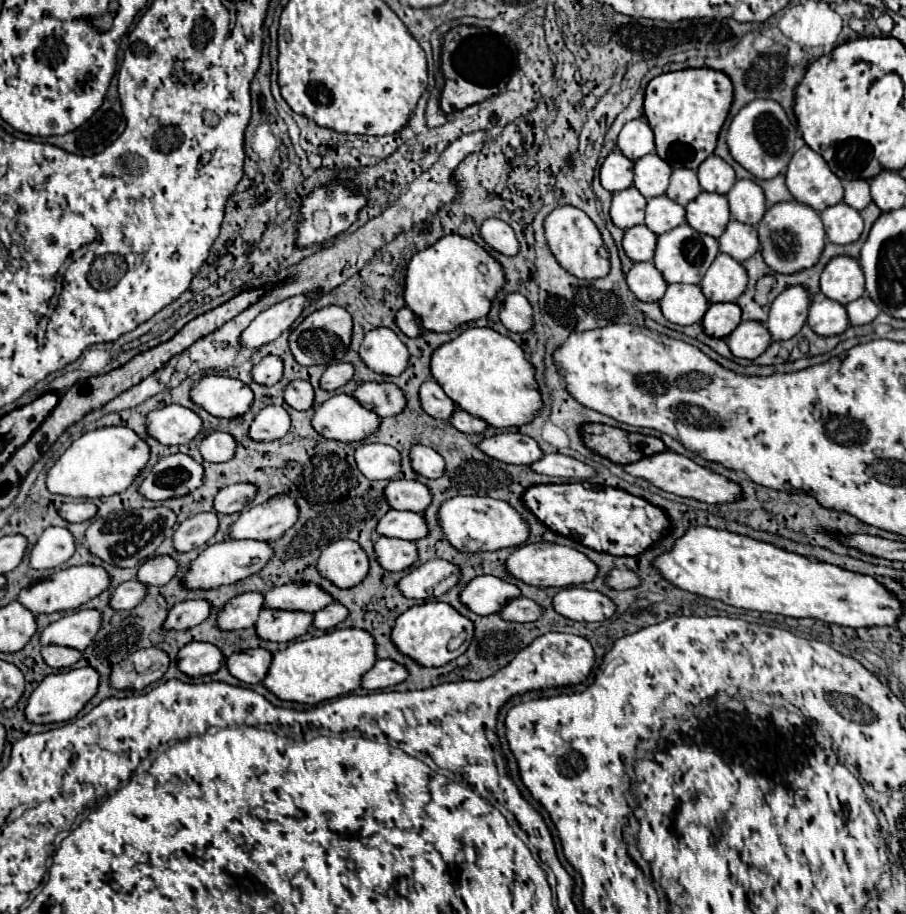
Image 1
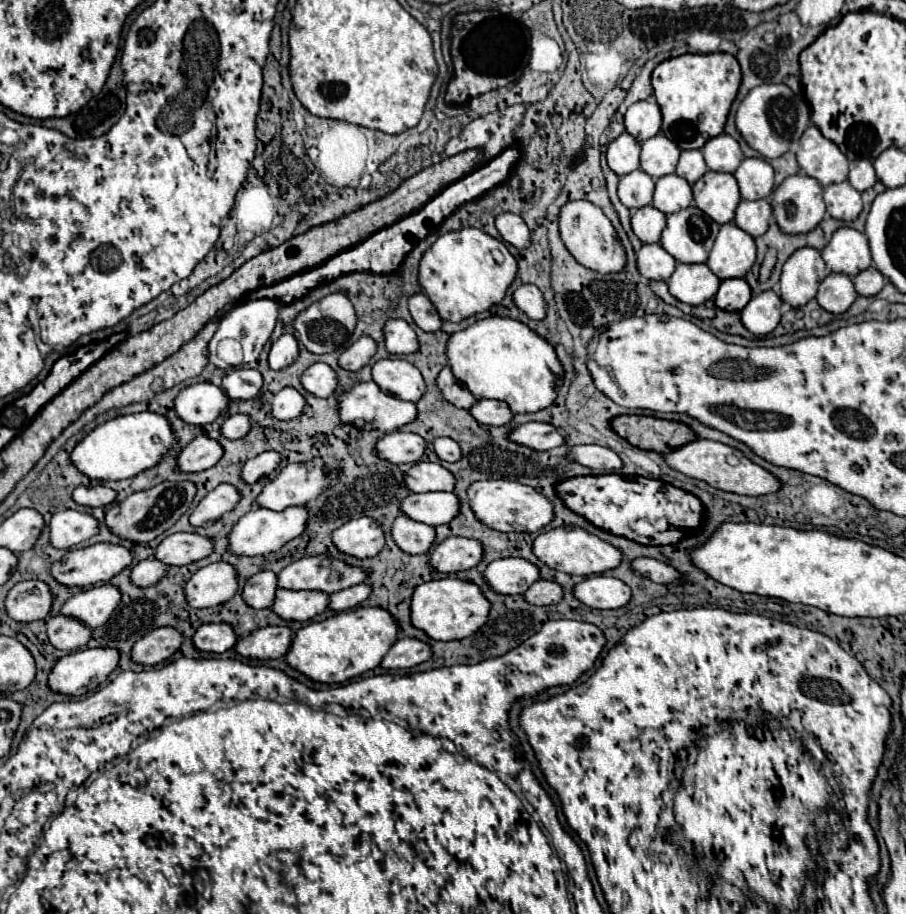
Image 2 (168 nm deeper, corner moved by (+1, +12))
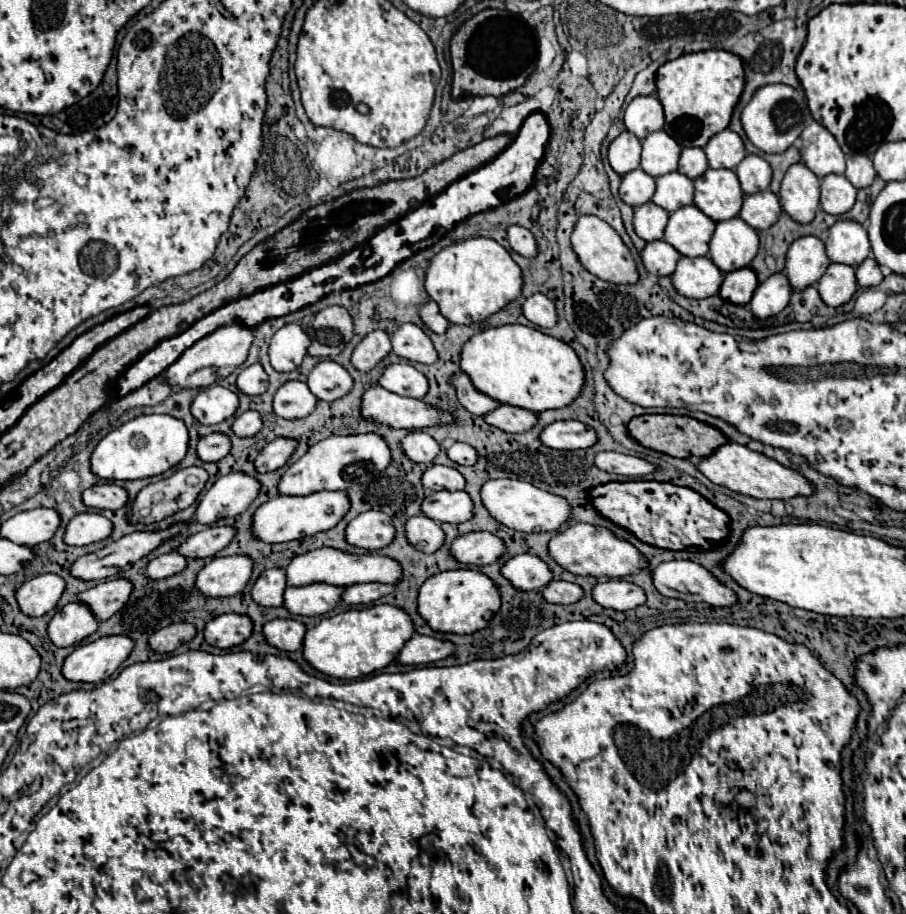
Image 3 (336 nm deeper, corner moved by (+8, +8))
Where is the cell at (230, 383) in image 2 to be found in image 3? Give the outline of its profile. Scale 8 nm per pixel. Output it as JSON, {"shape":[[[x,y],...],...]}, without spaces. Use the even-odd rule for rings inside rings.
{"shape":[[[260,363],[250,365],[250,367],[246,367],[246,369],[238,375],[236,387],[238,387],[244,395],[260,395],[260,393],[264,393],[266,387],[268,387],[268,375],[264,373],[264,369],[262,369]]]}

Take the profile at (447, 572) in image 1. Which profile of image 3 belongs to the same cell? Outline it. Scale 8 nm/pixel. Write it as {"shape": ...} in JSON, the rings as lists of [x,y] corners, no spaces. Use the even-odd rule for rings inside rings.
{"shape":[[[478,531],[478,533],[466,533],[452,541],[450,555],[462,565],[490,565],[504,553],[504,543],[496,539],[496,535]]]}

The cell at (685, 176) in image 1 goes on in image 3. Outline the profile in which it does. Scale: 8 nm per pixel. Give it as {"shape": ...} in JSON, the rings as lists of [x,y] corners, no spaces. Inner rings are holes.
{"shape":[[[698,147],[682,149],[680,163],[678,163],[678,173],[686,175],[688,179],[696,179],[696,177],[700,177],[706,169],[708,169],[708,161],[706,161],[706,155],[704,155],[702,149],[698,149]]]}

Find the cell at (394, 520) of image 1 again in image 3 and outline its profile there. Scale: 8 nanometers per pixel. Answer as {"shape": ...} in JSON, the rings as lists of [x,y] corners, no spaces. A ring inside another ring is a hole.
{"shape":[[[438,491],[422,501],[422,513],[440,523],[462,523],[472,517],[472,499],[466,491]]]}

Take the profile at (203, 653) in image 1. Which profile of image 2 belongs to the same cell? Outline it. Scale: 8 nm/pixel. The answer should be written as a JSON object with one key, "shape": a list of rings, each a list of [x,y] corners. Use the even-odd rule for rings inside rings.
{"shape":[[[207,623],[207,625],[201,625],[197,629],[193,643],[201,651],[225,653],[227,649],[235,647],[237,635],[229,623]]]}

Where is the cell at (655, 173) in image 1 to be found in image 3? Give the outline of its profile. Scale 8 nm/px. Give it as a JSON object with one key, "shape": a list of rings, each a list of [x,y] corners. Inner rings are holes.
{"shape":[[[656,131],[642,141],[640,169],[650,177],[660,177],[678,169],[678,157],[680,145],[666,131]]]}

